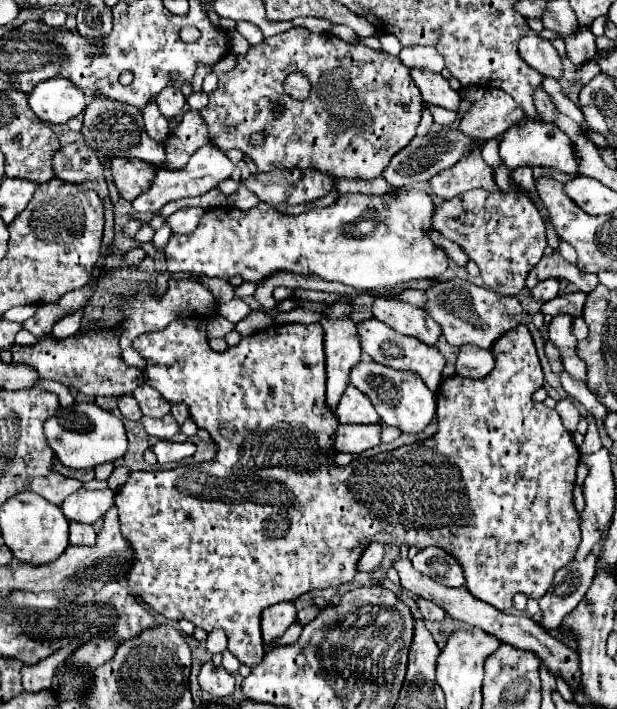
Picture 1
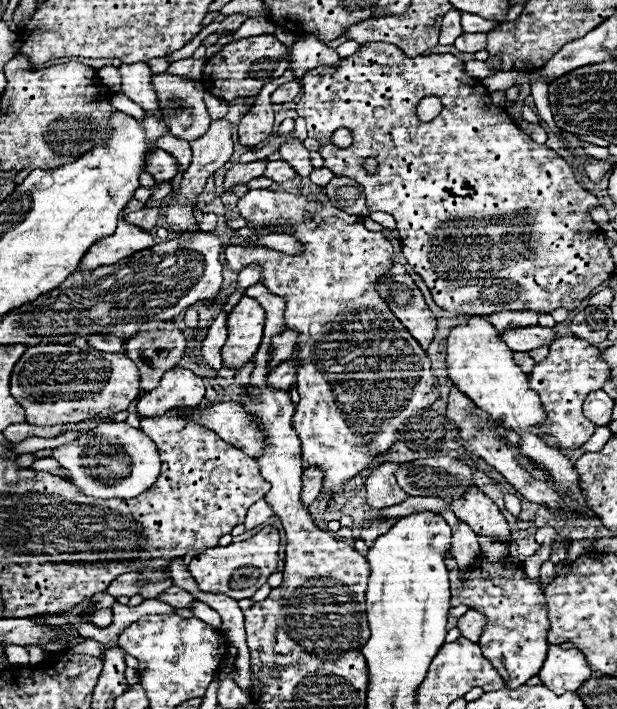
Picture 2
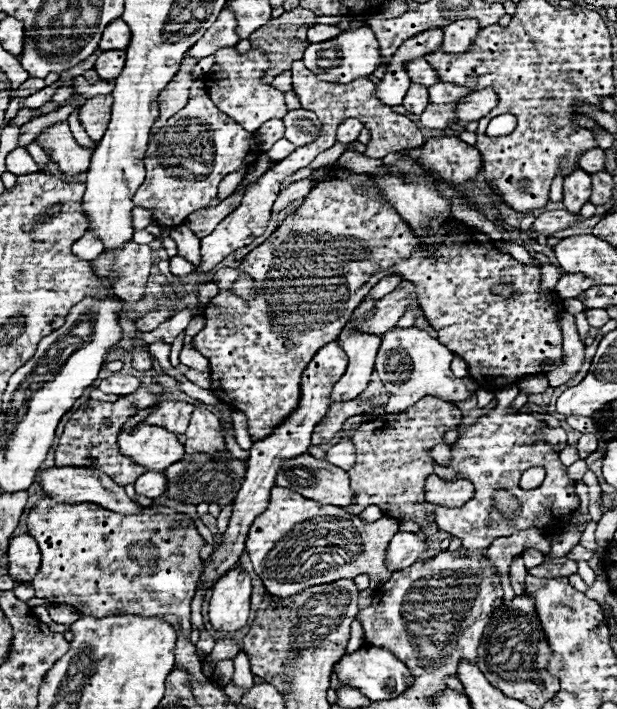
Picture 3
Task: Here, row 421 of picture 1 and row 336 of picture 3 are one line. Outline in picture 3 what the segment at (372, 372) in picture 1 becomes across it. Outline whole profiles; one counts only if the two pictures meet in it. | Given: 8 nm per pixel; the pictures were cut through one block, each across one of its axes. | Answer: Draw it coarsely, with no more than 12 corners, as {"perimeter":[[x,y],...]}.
{"perimeter":[[418,326],[382,334],[376,372],[386,414],[424,396],[470,398],[454,354]]}

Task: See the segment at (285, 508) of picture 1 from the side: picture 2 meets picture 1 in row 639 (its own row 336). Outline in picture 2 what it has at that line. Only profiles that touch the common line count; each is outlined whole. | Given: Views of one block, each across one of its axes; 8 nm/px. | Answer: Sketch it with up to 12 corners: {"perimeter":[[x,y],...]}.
{"perimeter":[[242,296],[228,314],[224,368],[246,366],[260,346],[264,308]]}

